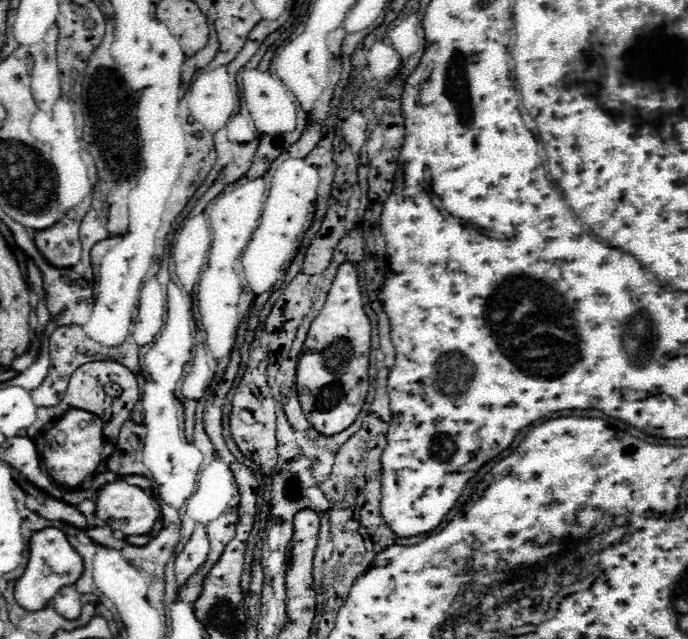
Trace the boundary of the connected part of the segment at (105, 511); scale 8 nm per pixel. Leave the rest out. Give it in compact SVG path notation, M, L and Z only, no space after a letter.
M124 479L108 483L100 489L96 515L122 535L150 533L160 515L158 501L140 487L128 485Z

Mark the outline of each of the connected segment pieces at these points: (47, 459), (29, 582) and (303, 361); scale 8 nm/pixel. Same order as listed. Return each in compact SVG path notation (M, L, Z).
M68 409L62 419L54 425L56 429L64 431L66 443L64 445L52 445L46 447L42 457L44 457L44 467L48 475L58 483L66 487L80 487L86 477L92 477L98 463L100 463L100 451L104 445L104 435L102 435L102 419L80 409Z
M56 527L42 529L34 533L30 539L28 565L24 575L16 581L16 587L14 587L16 603L28 611L40 611L40 607L46 607L60 587L74 585L80 579L82 571L84 571L84 561L76 553L76 549L68 543L66 535Z
M344 261L328 291L328 299L312 321L298 359L298 395L306 419L322 435L334 435L350 427L362 411L368 393L368 355L370 355L370 319L362 305L356 267Z

